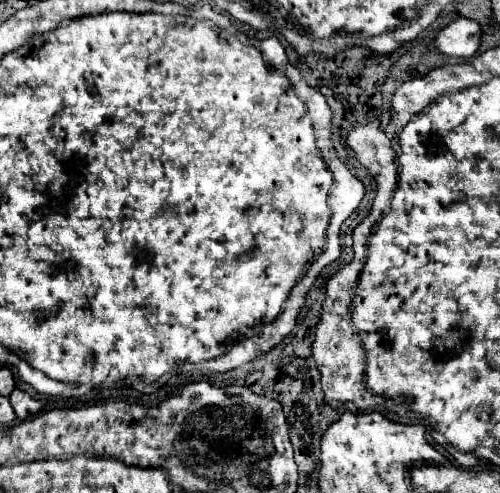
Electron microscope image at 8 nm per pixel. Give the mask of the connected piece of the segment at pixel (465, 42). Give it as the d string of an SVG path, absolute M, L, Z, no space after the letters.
M456 18L436 34L434 46L446 56L470 58L480 46L480 26L470 18Z

